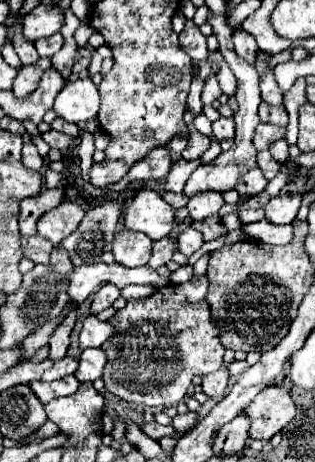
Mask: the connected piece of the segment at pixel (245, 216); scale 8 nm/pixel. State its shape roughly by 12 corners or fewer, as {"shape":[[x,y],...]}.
{"shape":[[265,207],[241,209],[243,225],[265,219]]}

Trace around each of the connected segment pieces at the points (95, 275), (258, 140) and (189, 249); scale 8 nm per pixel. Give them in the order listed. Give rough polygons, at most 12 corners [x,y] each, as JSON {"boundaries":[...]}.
{"boundaries":[[[117,263],[81,265],[69,275],[79,305],[103,283],[163,287],[155,269]],[[259,123],[253,135],[257,151],[285,137],[285,127]],[[193,227],[179,233],[179,251],[187,257],[199,251],[201,233]]]}

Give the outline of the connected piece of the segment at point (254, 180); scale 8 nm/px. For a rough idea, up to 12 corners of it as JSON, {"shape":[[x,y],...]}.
{"shape":[[251,169],[237,181],[241,195],[259,195],[267,179],[261,169]]}

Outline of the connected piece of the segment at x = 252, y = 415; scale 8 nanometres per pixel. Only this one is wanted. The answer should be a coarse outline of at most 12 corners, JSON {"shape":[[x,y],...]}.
{"shape":[[265,387],[243,411],[269,441],[295,417],[287,389]]}

